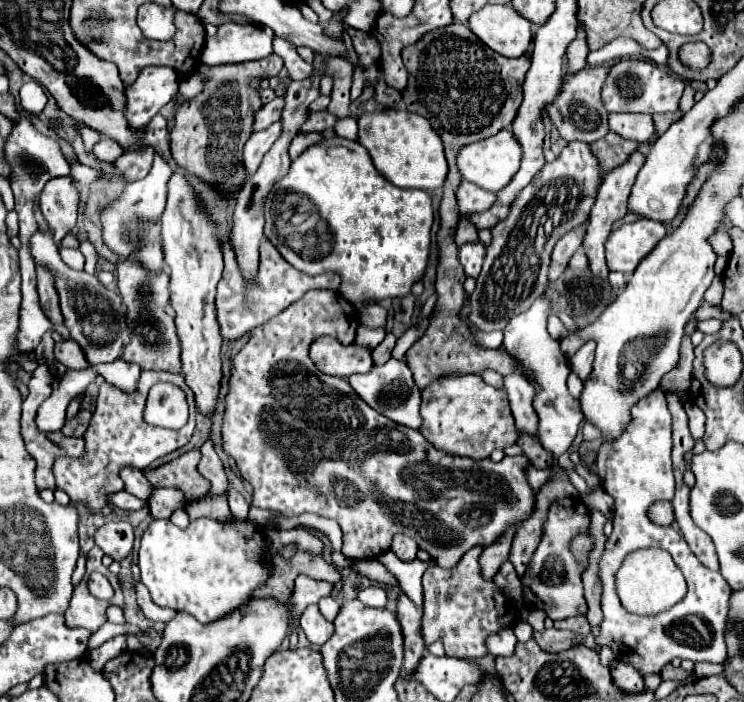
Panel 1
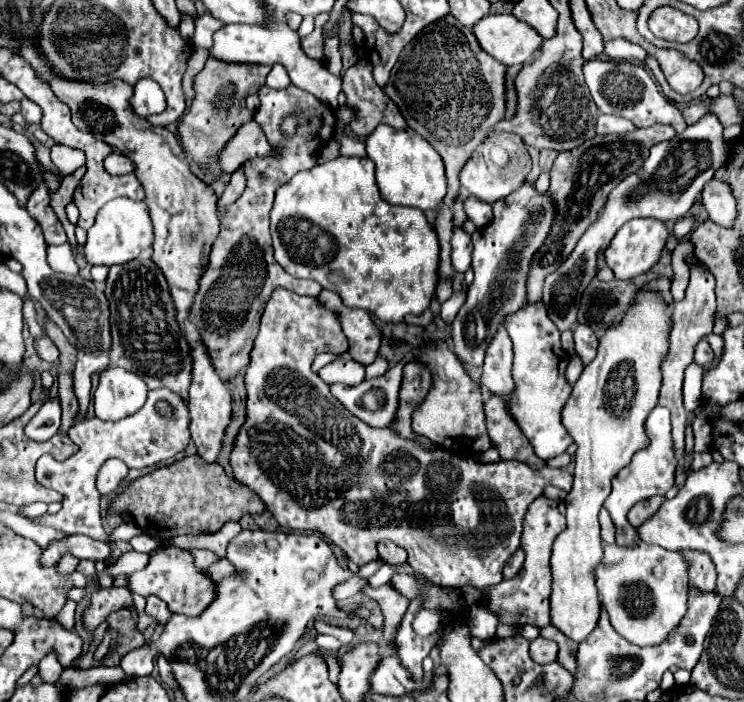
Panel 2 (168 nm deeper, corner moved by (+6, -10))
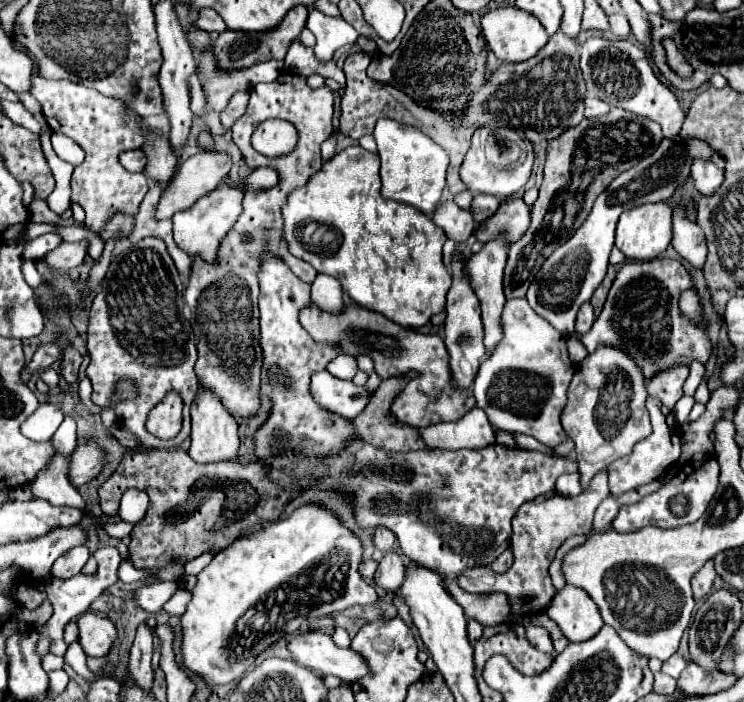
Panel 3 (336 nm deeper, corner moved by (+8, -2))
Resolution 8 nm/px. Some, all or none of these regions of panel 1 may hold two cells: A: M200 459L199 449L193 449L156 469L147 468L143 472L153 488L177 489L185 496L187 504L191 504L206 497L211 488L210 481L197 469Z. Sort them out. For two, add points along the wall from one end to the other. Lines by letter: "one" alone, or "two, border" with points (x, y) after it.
A: one

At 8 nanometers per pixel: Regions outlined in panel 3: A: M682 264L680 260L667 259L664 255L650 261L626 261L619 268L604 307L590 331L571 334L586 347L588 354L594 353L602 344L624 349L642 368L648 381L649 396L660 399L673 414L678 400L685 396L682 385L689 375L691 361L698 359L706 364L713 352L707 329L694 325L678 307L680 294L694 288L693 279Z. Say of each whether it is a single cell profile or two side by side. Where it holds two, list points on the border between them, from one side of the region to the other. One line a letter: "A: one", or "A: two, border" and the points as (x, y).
A: two, border (688, 366), (682, 361), (678, 361), (656, 372), (647, 380)

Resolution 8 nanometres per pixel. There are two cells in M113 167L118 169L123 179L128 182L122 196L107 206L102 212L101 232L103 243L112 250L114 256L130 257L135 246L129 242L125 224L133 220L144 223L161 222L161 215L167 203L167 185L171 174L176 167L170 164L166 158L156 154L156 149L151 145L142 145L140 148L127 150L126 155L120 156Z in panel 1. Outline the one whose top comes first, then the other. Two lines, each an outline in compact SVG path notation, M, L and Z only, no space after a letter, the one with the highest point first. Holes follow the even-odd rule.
M142 145L140 148L127 150L126 155L120 156L113 167L118 169L126 182L143 179L152 168L156 149L151 145Z
M155 154L152 168L148 175L138 181L128 182L126 189L121 194L122 196L103 209L104 211L101 214L101 237L103 238L103 243L112 250L114 256L130 257L132 249L135 249L126 234L126 223L130 223L133 220L139 220L144 223L161 222L161 215L167 203L167 185L169 179L171 179L171 174L175 170L176 167L170 164L166 158Z

